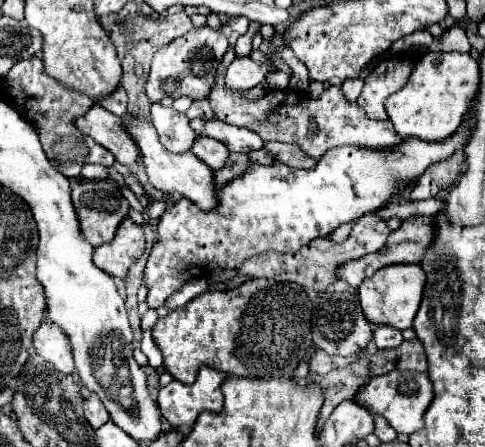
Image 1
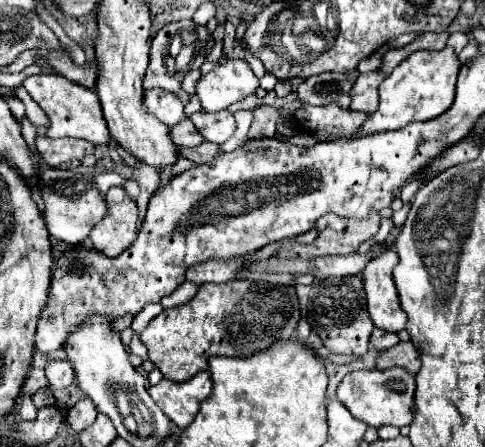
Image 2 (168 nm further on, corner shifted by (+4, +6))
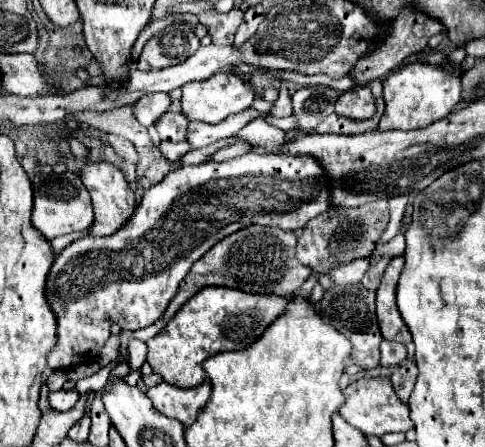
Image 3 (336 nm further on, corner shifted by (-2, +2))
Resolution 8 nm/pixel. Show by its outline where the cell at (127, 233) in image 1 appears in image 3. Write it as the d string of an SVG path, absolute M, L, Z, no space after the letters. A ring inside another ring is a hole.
M84 162L80 166L80 178L90 192L92 198L92 210L94 210L94 224L90 234L92 236L110 236L114 234L134 212L136 208L136 194L130 190L124 174L120 168L116 168L110 162Z

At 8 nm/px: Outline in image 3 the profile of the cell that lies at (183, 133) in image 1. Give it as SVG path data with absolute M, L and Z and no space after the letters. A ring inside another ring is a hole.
M148 94L134 102L134 116L142 126L152 126L170 108L168 94Z

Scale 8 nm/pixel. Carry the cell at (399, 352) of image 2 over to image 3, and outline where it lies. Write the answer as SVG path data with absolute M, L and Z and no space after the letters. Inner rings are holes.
M406 360L406 362L390 376L396 394L398 394L398 398L400 398L404 404L408 404L408 398L410 398L410 394L412 394L412 390L414 390L414 384L416 384L416 376L418 376L418 368L416 368L414 360Z

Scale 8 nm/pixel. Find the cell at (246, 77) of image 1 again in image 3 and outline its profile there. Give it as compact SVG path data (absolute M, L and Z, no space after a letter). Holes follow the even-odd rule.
M218 72L216 76L204 80L204 82L188 82L182 86L182 112L190 122L208 122L216 124L224 120L230 114L242 112L244 108L250 108L254 102L254 86L246 78L232 76L228 72Z

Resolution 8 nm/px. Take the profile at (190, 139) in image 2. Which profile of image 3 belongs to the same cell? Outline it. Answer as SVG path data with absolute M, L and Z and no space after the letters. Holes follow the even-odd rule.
M168 108L160 120L156 120L154 128L158 130L160 140L168 142L182 142L186 140L186 130L188 130L188 120L180 114L178 108Z

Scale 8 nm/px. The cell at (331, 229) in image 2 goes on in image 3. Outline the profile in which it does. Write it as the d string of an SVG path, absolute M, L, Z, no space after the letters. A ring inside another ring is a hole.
M376 200L358 208L330 208L328 212L322 212L320 216L312 218L306 228L302 228L302 234L298 238L298 260L310 268L314 268L316 274L328 274L332 268L340 264L348 264L358 258L370 258L380 234L386 230L390 220L388 202ZM338 234L342 234L342 240L338 240ZM340 252L342 254L336 254Z

